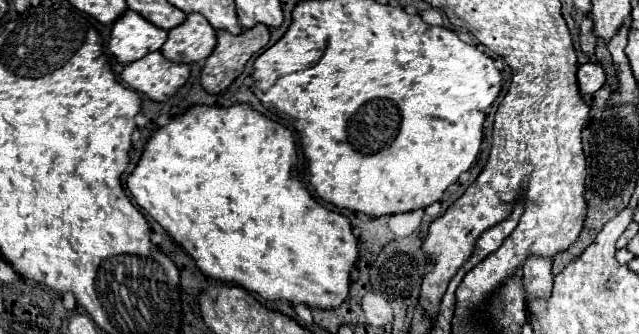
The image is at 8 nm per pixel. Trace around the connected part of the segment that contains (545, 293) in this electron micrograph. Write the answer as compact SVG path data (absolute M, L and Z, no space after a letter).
M528 258L524 262L524 282L522 282L522 288L524 288L524 300L526 304L532 300L532 298L548 298L550 292L552 292L552 260L546 260L546 258Z

